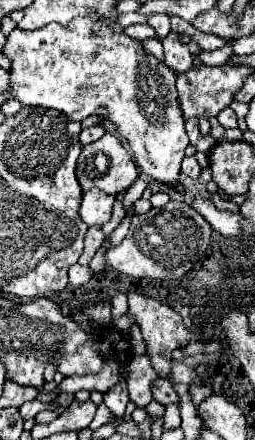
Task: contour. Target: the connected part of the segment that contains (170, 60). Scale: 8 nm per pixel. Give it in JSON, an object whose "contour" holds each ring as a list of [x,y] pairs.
{"contour":[[[169,32],[169,36],[163,40],[163,50],[165,50],[165,66],[171,68],[177,74],[187,72],[193,66],[193,56],[187,48],[187,44],[179,42],[179,34]]]}

